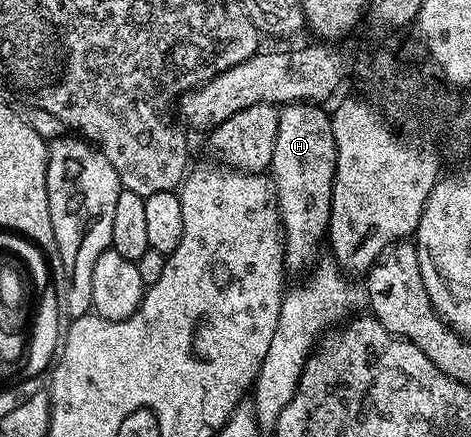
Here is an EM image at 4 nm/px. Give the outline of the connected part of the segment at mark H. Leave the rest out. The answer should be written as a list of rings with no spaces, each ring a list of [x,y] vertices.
[[[291,102],[283,105],[278,112],[276,148],[272,152],[268,174],[282,221],[286,268],[290,272],[305,271],[319,257],[318,245],[321,242],[323,245],[330,228],[336,140],[332,140],[330,114],[322,109],[318,104]]]

